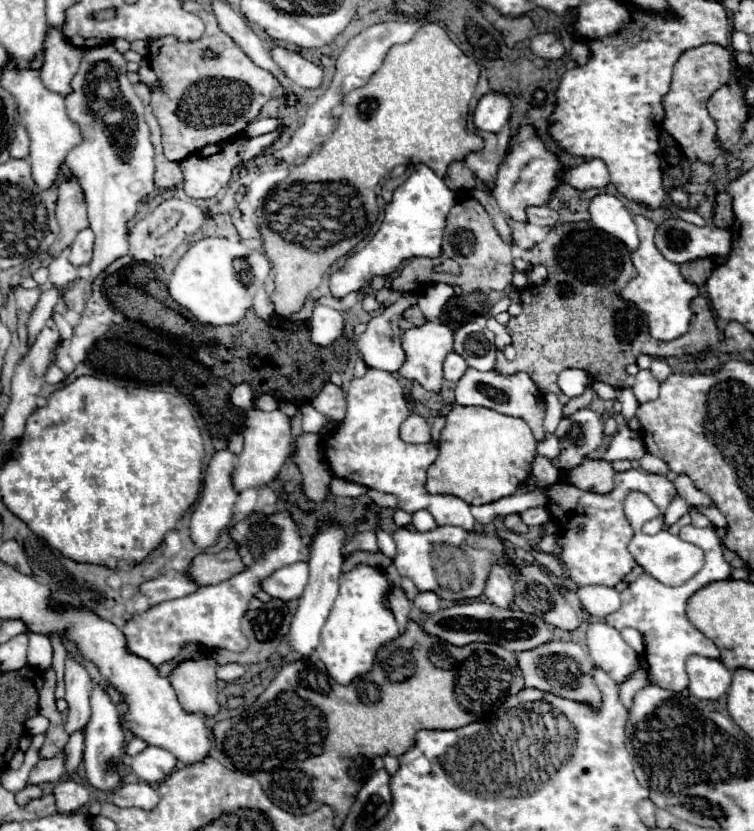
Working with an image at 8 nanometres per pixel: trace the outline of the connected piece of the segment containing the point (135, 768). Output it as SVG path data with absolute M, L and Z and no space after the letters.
M148 746L144 752L132 758L130 768L140 780L154 784L154 782L162 782L168 774L172 774L172 770L176 770L176 764L178 760L168 750Z

